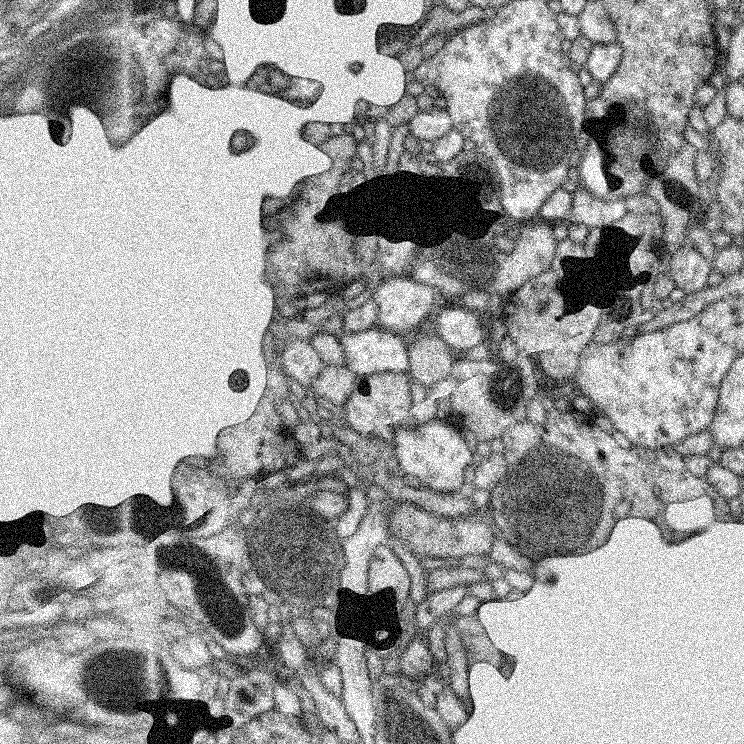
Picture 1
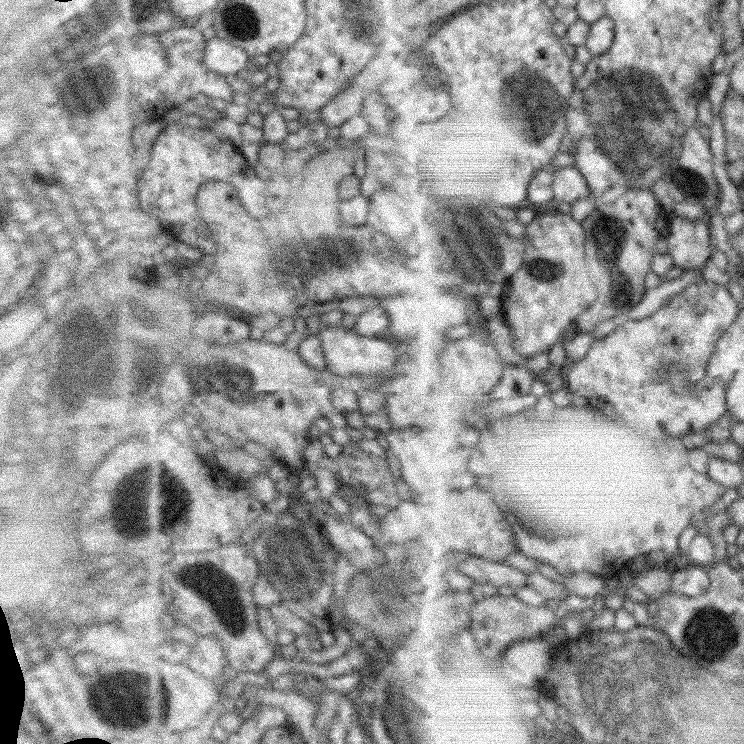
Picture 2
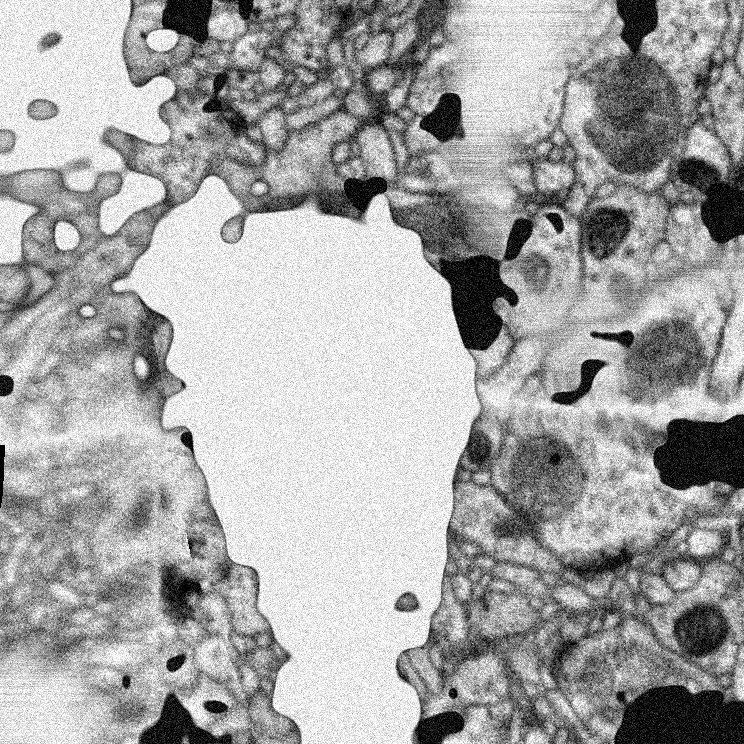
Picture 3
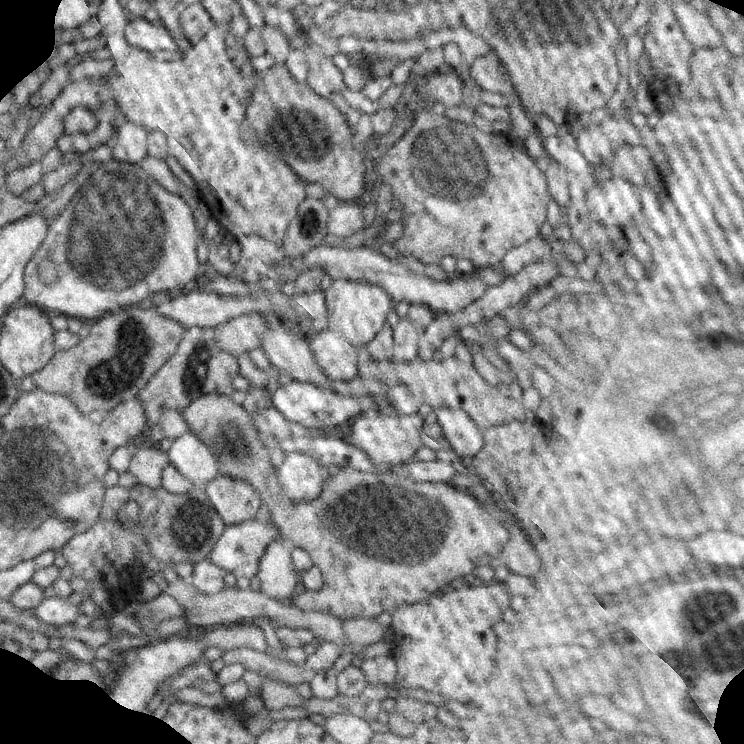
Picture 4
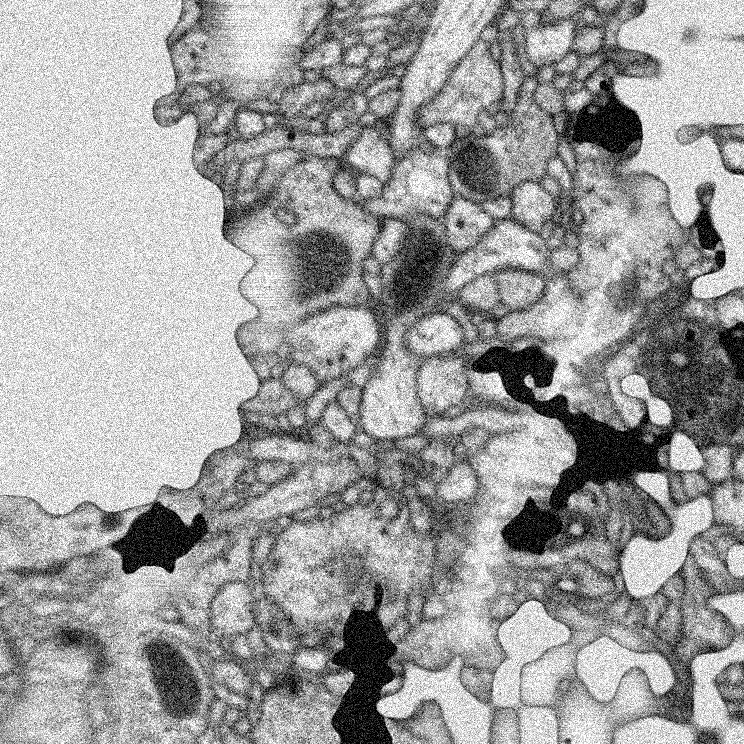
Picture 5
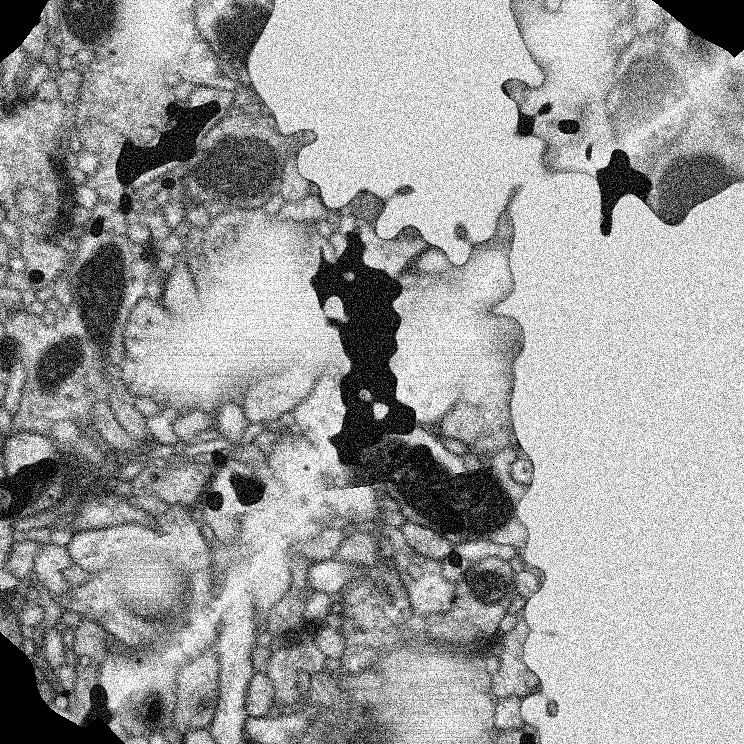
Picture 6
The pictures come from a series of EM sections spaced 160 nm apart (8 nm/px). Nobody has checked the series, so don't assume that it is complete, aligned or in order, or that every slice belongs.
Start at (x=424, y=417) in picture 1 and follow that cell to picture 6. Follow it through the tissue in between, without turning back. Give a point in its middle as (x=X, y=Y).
(x=296, y=465)

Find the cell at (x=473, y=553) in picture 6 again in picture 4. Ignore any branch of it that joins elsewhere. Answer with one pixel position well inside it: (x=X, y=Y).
(x=237, y=549)

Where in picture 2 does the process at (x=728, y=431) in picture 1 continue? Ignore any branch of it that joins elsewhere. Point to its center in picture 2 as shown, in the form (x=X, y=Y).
(x=736, y=359)

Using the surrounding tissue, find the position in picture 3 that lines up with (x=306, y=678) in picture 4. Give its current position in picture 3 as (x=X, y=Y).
(x=296, y=58)

